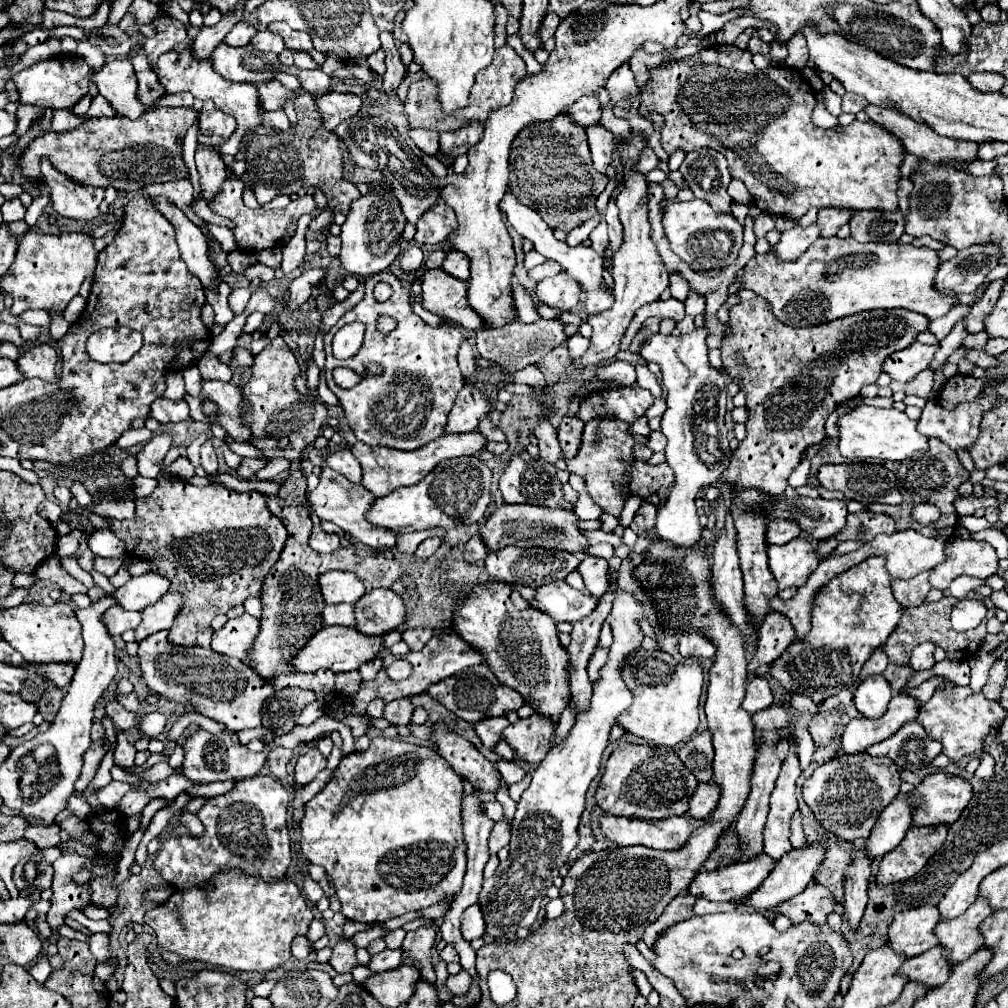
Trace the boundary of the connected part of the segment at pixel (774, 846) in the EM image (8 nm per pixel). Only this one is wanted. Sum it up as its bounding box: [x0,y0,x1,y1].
[765,722,801,860]

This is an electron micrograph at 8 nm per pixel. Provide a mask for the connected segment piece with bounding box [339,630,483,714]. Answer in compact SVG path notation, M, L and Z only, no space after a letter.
M437 630L435 636L431 638L431 642L427 642L427 644L423 646L423 650L419 650L419 652L409 652L409 654L405 654L405 656L401 656L401 658L405 658L405 660L409 660L409 662L413 664L413 674L411 674L407 680L401 680L401 682L389 680L389 676L387 676L387 666L395 660L395 656L387 652L387 654L383 656L383 668L379 670L377 678L375 678L373 682L361 684L359 692L357 692L353 698L341 696L341 698L339 698L339 704L341 704L347 712L351 712L351 714L365 714L367 702L371 702L377 694L379 694L379 698L383 698L385 702L421 694L421 692L425 692L431 684L435 684L435 682L439 682L439 680L445 680L445 678L449 678L449 676L465 670L465 668L469 668L469 666L475 666L475 664L483 662L483 652L479 652L477 648L471 648L471 646L469 646L467 642L463 642L463 640L459 638L459 634L455 634L453 630Z

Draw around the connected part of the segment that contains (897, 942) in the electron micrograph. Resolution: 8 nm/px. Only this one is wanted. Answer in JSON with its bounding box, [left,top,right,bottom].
[887,906,941,958]

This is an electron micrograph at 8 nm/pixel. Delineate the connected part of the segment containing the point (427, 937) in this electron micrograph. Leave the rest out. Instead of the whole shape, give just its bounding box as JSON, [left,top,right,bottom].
[403,926,439,984]

